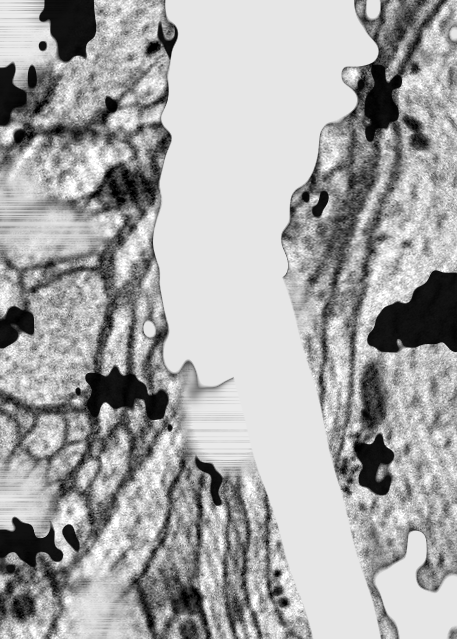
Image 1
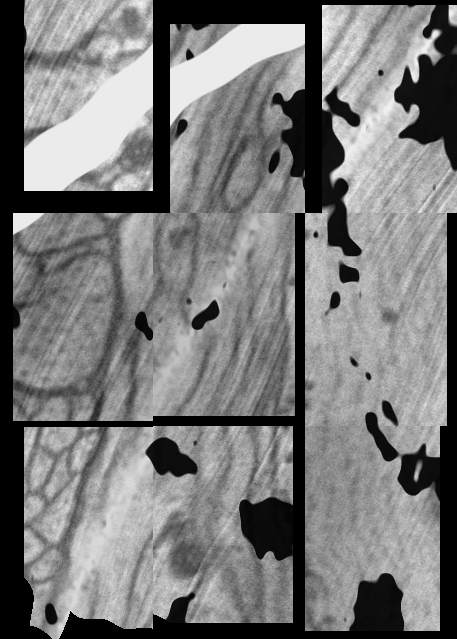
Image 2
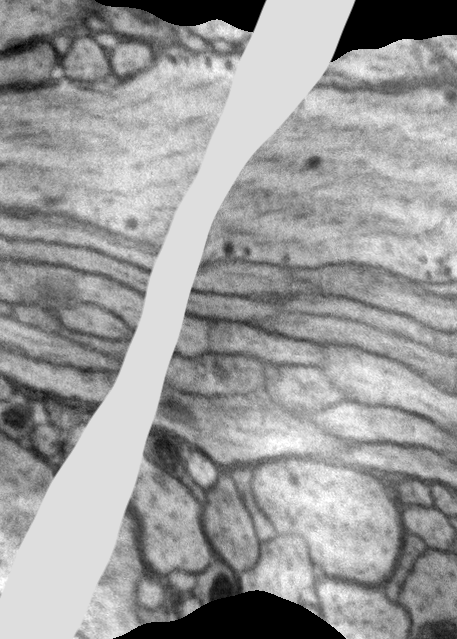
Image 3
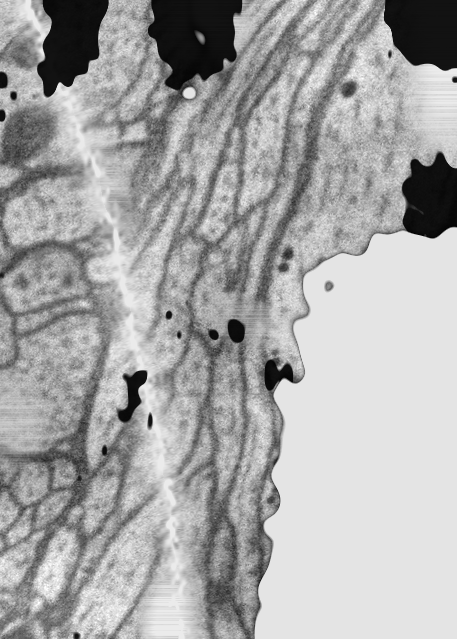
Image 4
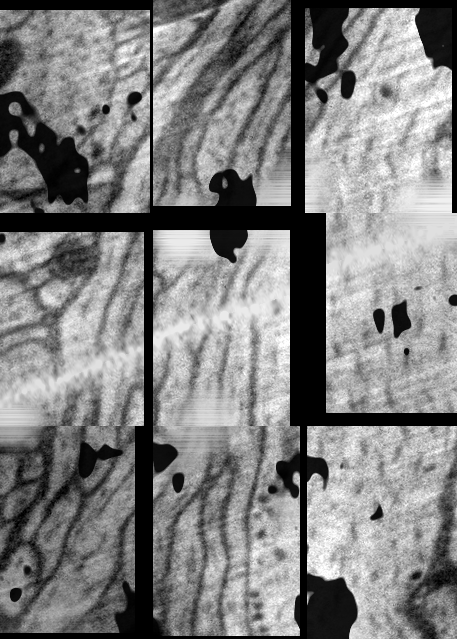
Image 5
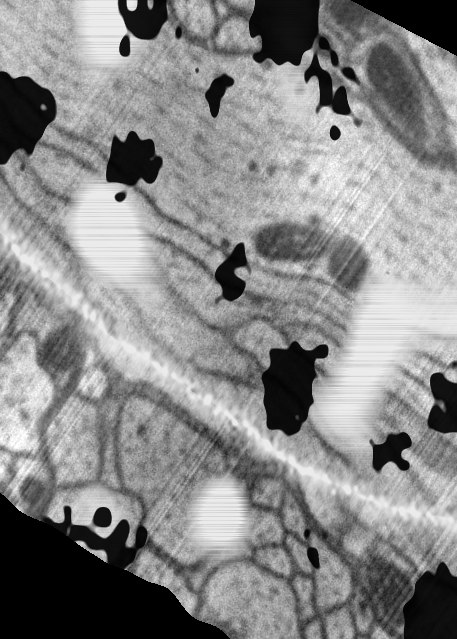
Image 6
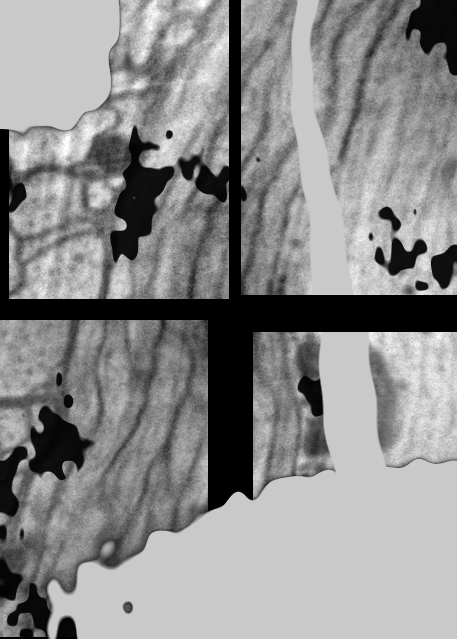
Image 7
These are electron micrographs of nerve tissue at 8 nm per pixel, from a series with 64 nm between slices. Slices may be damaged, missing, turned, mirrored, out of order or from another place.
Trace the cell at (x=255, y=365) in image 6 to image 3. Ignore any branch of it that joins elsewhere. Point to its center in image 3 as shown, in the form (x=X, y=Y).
(x=207, y=374)

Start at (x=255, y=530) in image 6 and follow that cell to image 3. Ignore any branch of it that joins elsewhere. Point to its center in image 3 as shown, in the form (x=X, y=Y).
(x=438, y=530)

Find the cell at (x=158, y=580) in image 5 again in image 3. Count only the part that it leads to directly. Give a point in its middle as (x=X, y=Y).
(x=443, y=370)

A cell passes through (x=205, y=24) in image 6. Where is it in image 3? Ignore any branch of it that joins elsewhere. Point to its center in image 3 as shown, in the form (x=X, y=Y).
(x=84, y=59)

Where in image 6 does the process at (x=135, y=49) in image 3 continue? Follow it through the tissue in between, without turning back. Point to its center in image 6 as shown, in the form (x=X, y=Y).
(x=237, y=34)

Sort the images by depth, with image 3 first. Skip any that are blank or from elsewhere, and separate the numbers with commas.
3, 2, 5, 1, 4, 7, 6

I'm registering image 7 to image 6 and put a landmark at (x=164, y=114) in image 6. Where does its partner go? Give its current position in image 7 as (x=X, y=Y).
(x=415, y=169)

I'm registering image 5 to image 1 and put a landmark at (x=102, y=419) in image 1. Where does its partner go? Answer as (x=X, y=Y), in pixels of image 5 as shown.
(x=59, y=457)

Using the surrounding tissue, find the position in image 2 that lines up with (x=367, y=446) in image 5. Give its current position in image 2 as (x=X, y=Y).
(x=382, y=350)

